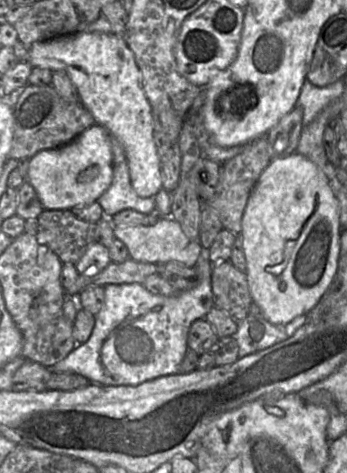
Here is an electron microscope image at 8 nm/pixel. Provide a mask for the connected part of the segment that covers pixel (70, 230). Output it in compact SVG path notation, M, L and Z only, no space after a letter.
M44 210L37 218L35 237L39 244L47 246L63 264L76 264L95 241L97 223L77 218L71 210Z

